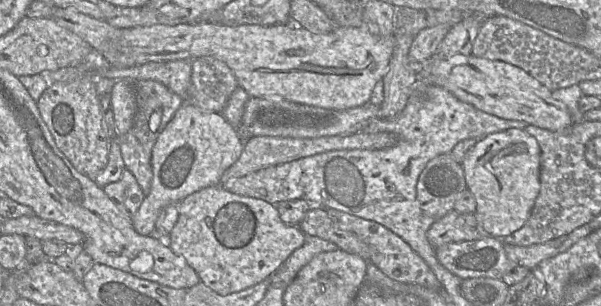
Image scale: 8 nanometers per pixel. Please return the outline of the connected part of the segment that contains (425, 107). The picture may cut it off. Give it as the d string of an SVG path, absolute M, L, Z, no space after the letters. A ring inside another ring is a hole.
M416 80L408 101L403 110L391 119L375 117L366 123L359 132L377 133L391 132L399 137L399 141L386 149L339 149L318 153L293 161L273 165L221 183L223 187L234 194L263 199L273 205L281 201L302 199L311 207L336 209L363 219L375 221L401 237L410 247L435 271L438 259L435 250L428 241L427 231L435 219L426 216L417 200L417 181L427 163L434 157L450 153L457 143L474 139L476 141L486 136L516 128L524 130L528 124L524 121L502 119L485 113L474 106L463 103L446 89Z

